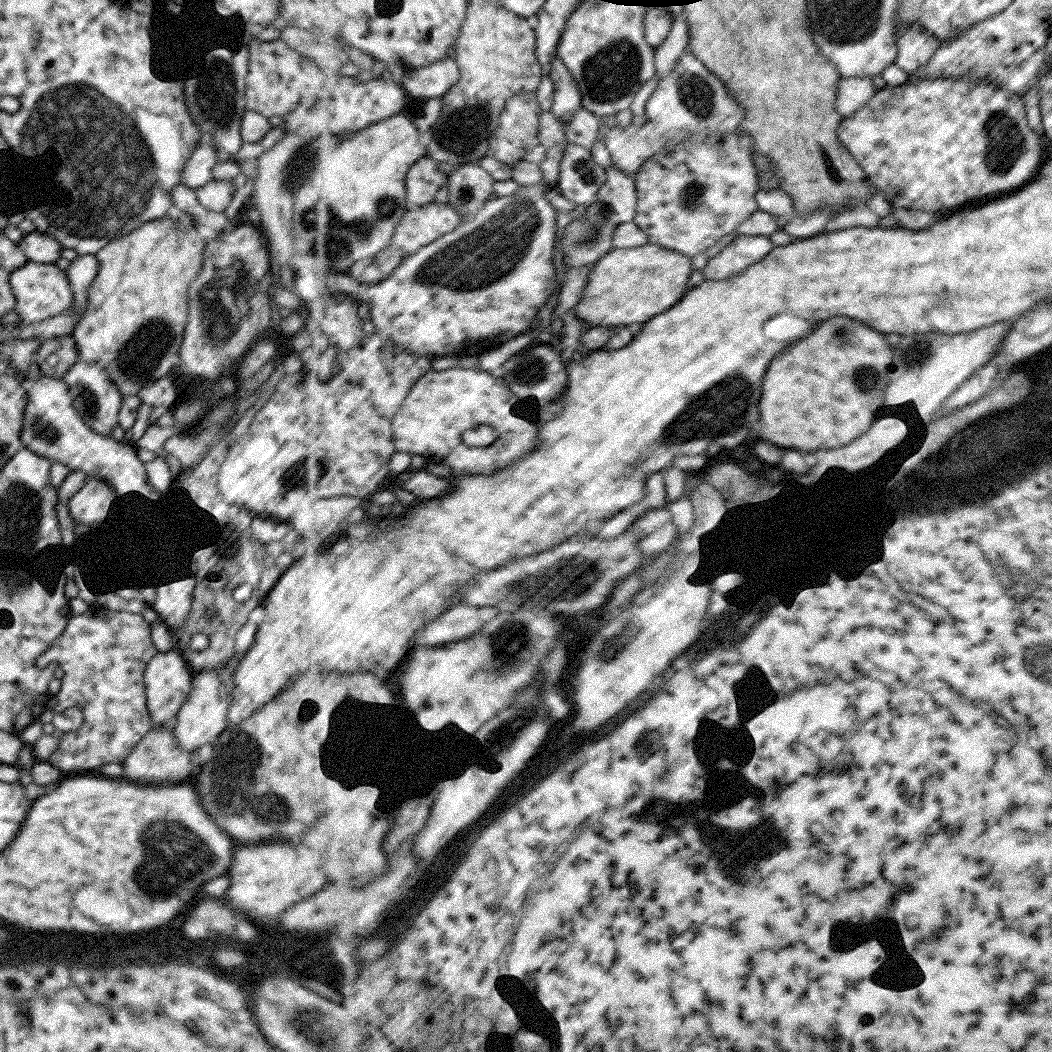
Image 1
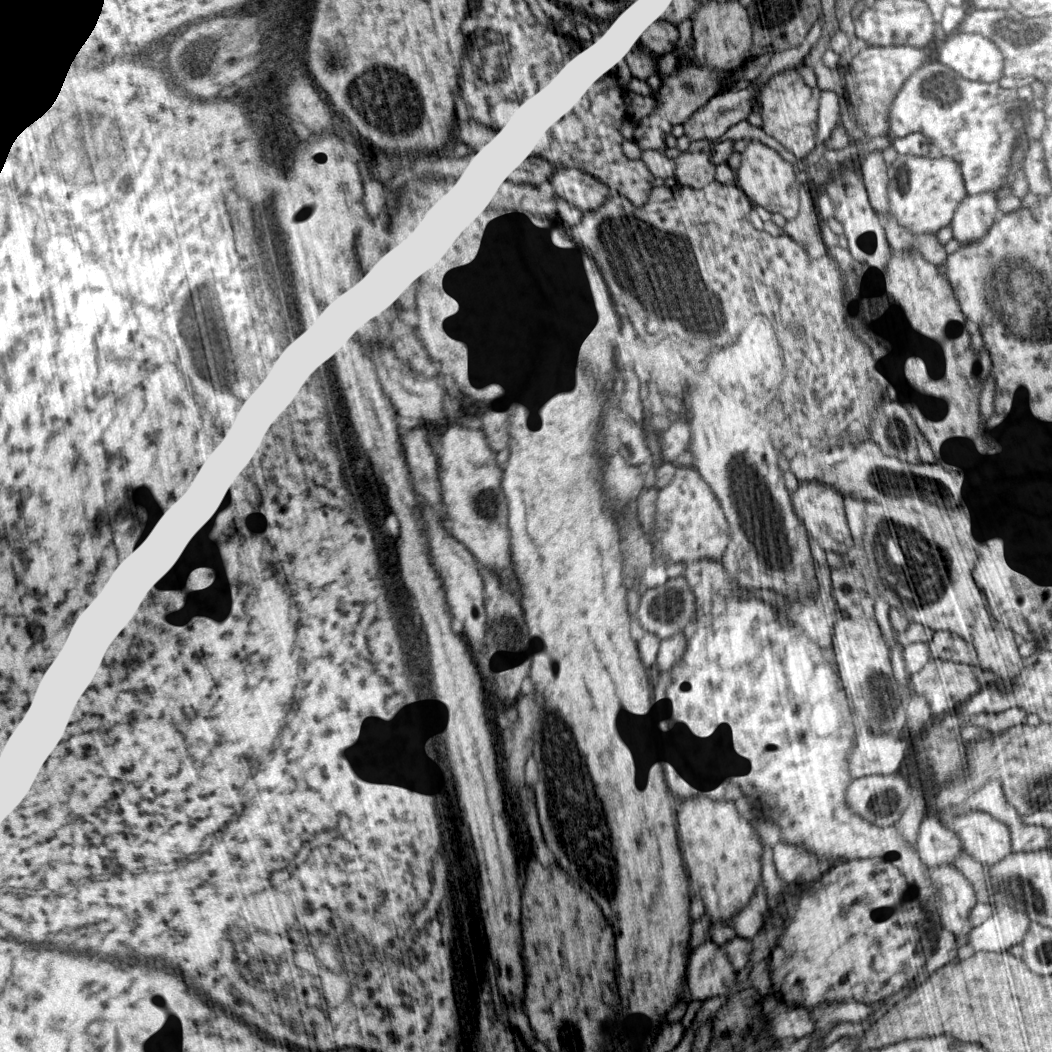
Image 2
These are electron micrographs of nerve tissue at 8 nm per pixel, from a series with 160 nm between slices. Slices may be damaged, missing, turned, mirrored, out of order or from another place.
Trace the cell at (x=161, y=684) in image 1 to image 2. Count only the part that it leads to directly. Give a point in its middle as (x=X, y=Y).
(x=581, y=190)

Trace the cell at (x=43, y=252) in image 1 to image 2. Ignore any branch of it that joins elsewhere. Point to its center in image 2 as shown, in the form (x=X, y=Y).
(x=972, y=217)

